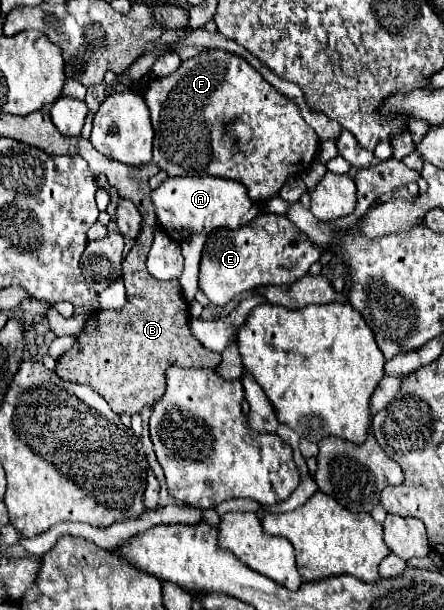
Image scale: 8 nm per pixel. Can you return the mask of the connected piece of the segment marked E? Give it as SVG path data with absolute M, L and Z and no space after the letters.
M261 213L237 231L221 227L207 235L199 267L199 287L211 303L227 305L235 295L259 285L293 285L309 273L309 267L321 257L321 253L323 251L301 235L285 215Z

